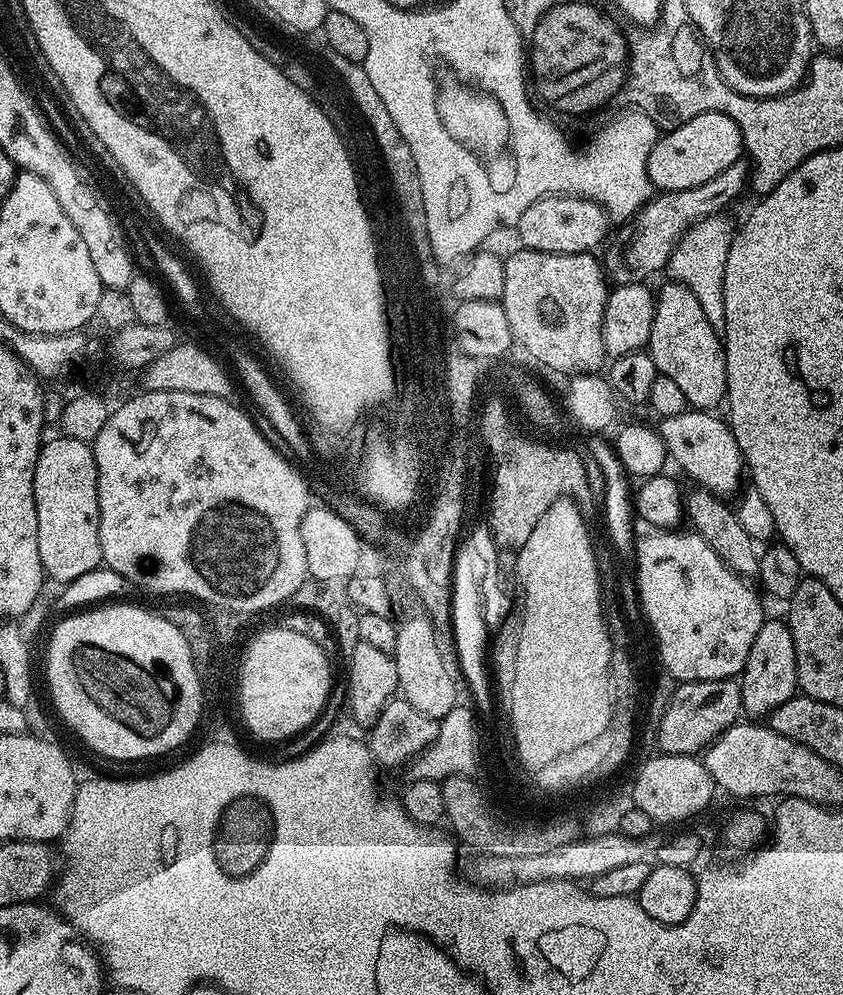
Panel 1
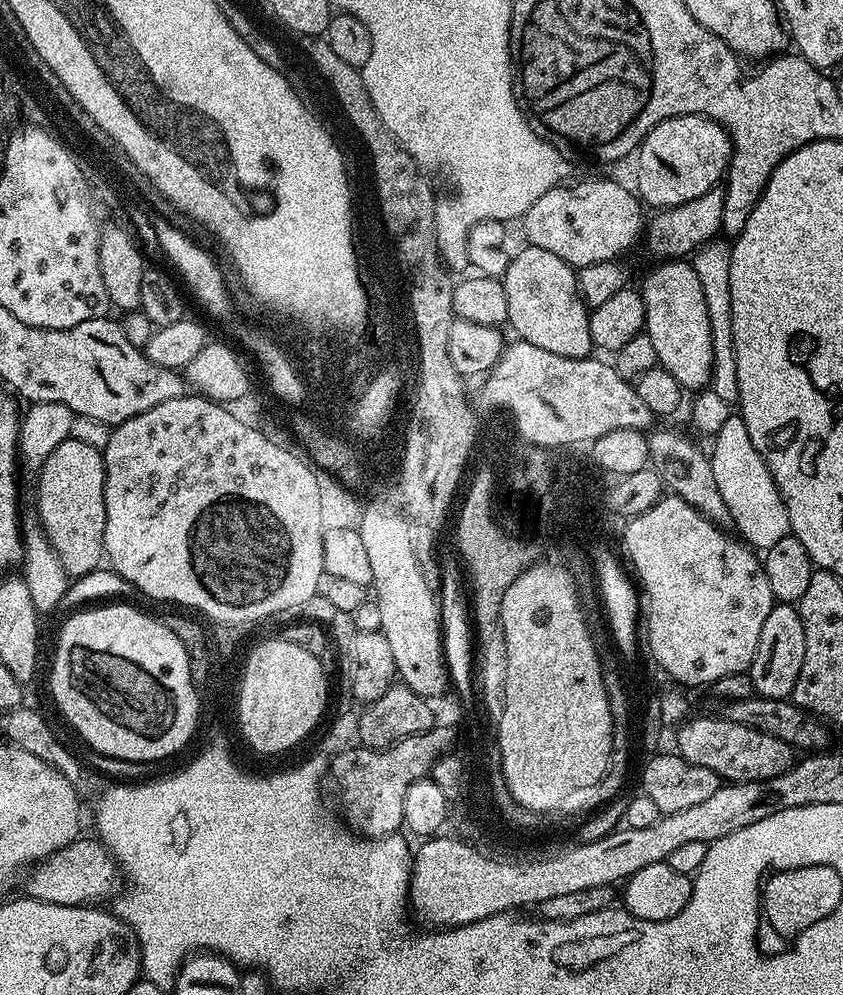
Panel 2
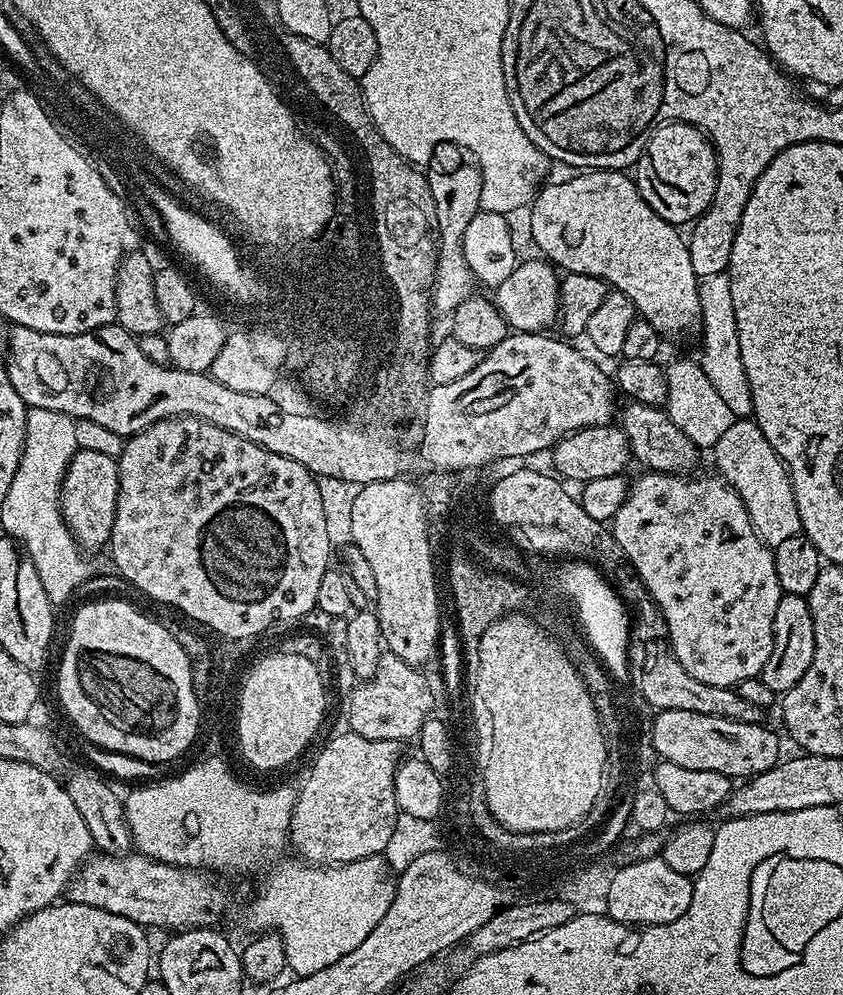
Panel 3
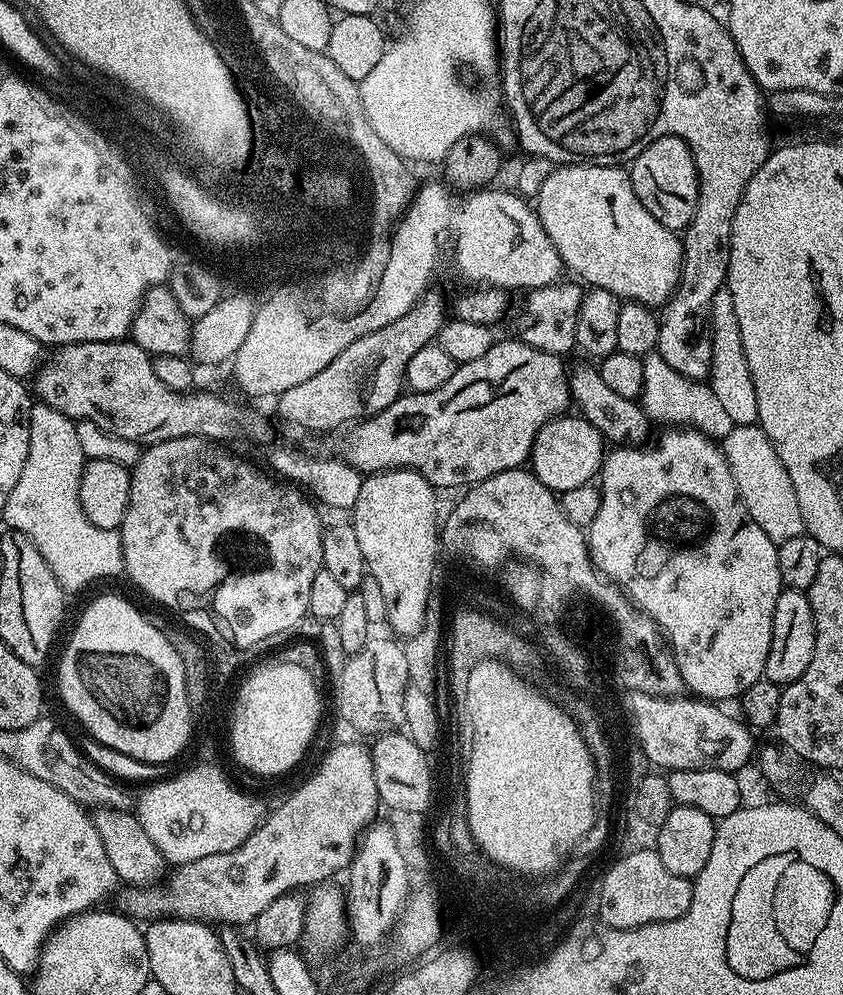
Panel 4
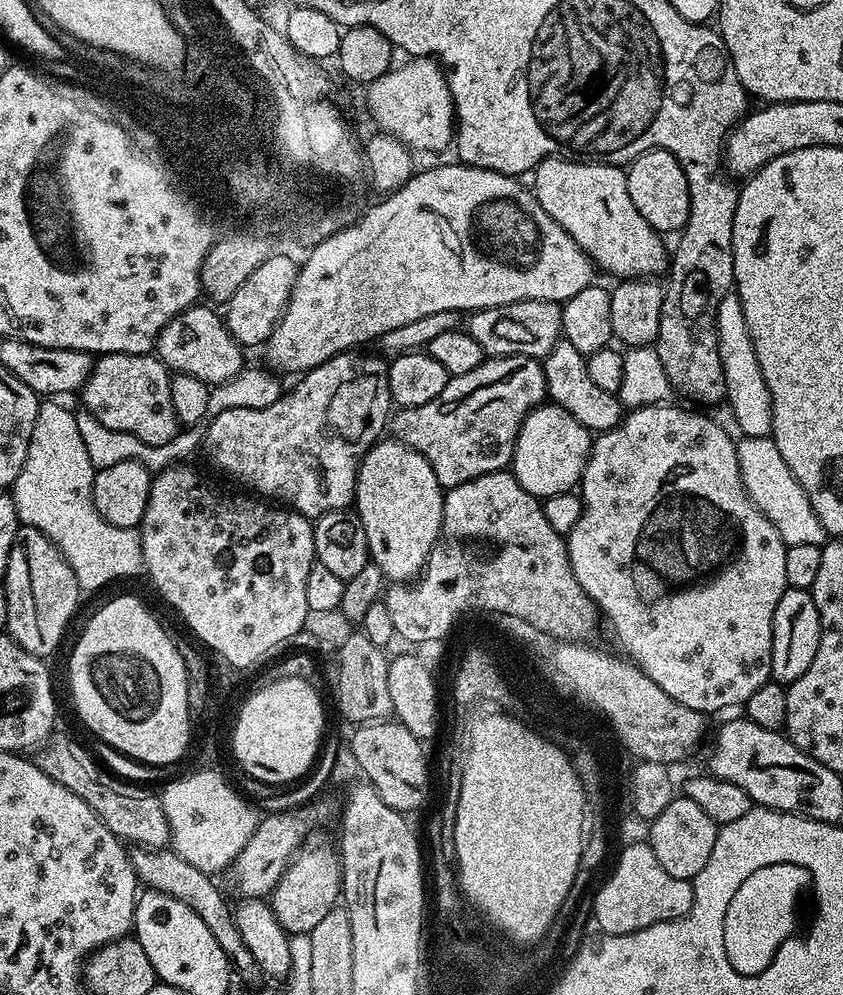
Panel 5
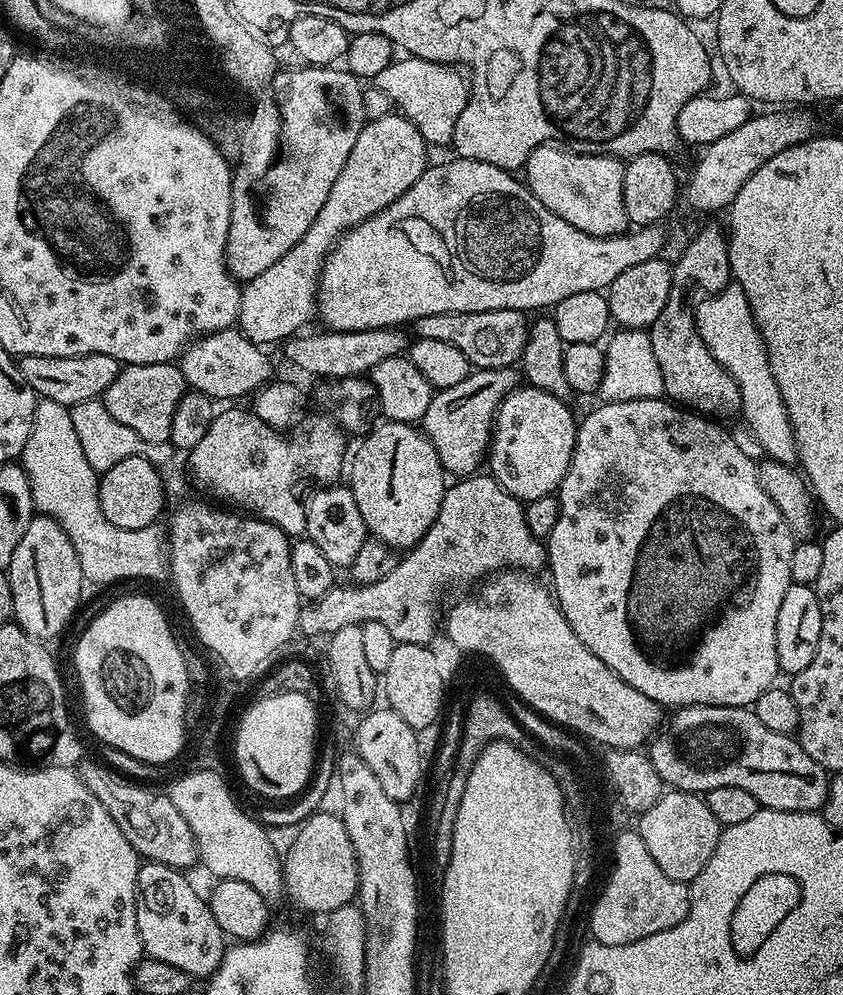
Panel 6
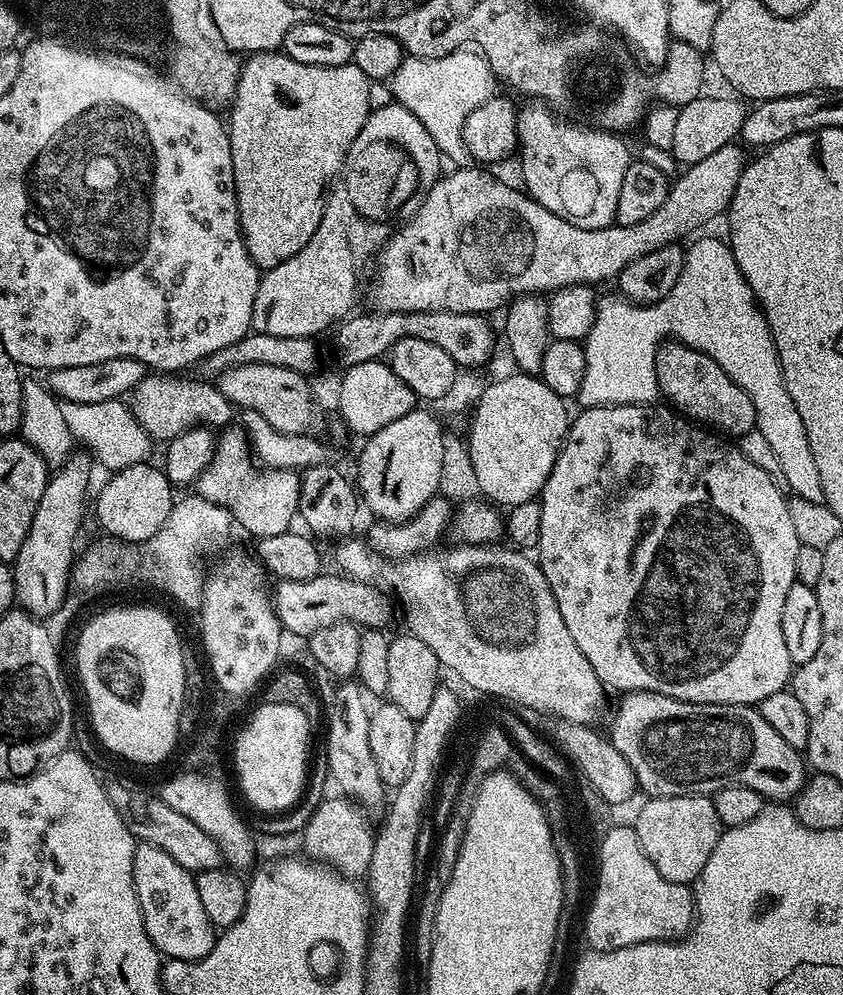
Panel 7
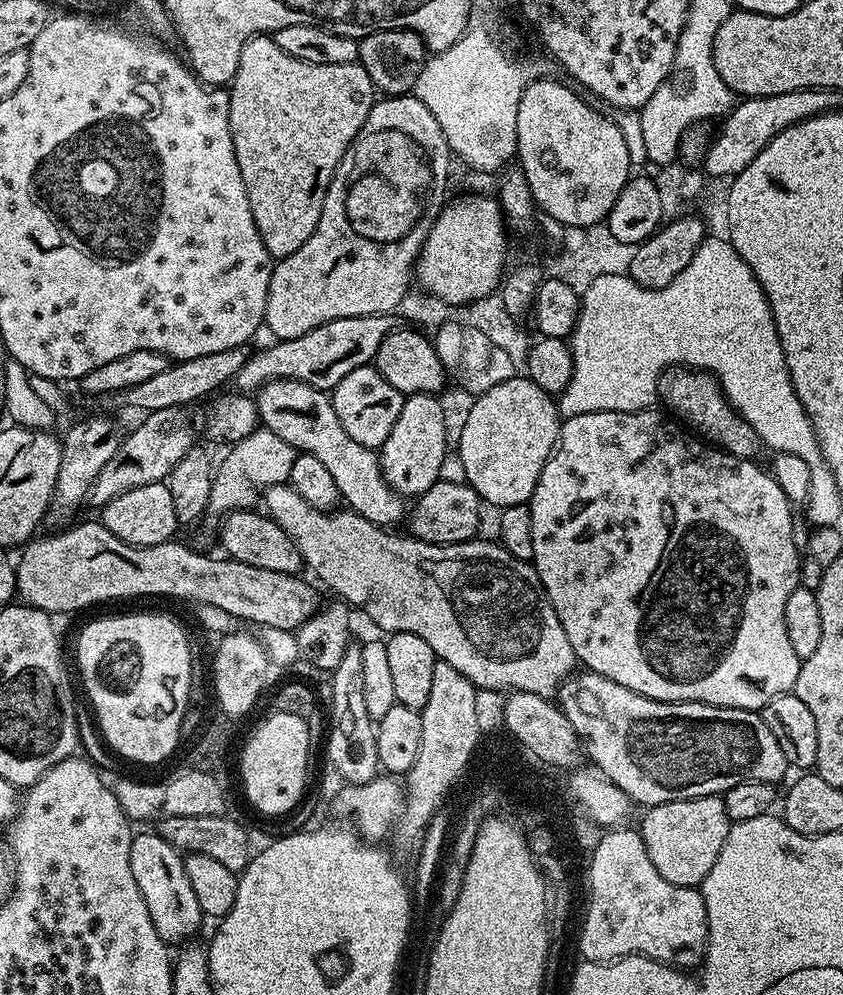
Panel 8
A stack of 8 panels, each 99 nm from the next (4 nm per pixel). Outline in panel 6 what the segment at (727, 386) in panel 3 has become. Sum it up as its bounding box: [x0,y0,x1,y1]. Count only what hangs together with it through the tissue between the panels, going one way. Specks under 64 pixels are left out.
[695,282,798,465]

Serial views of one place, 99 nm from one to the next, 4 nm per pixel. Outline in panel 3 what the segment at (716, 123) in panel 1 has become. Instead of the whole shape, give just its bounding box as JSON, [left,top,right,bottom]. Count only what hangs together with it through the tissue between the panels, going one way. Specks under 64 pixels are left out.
[634,124,716,226]

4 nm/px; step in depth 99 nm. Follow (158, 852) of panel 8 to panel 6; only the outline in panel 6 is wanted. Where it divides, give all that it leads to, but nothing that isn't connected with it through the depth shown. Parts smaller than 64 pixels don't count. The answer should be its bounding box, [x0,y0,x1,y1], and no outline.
[136,863,226,978]

